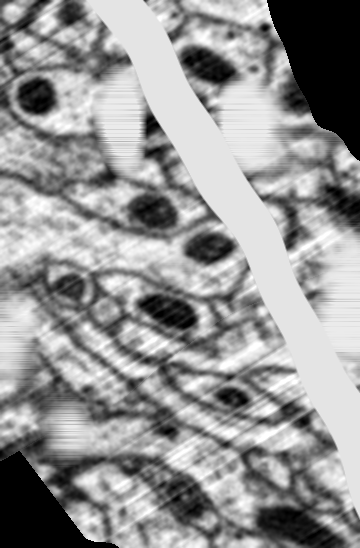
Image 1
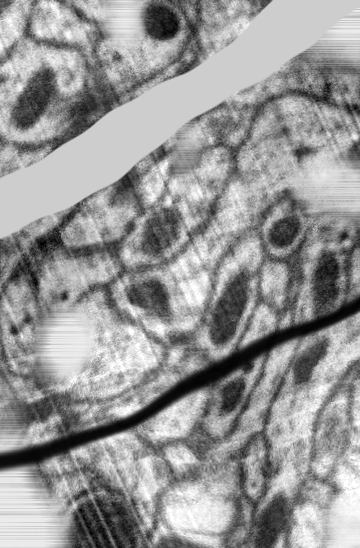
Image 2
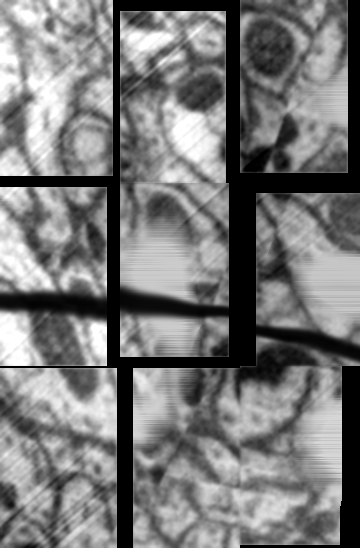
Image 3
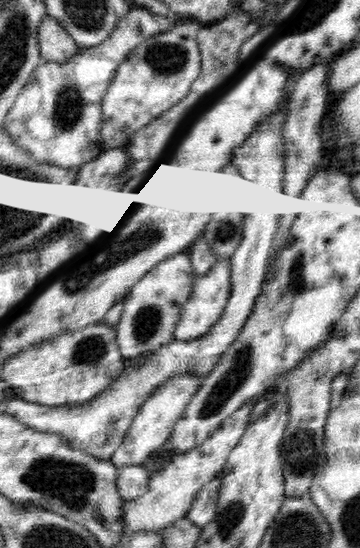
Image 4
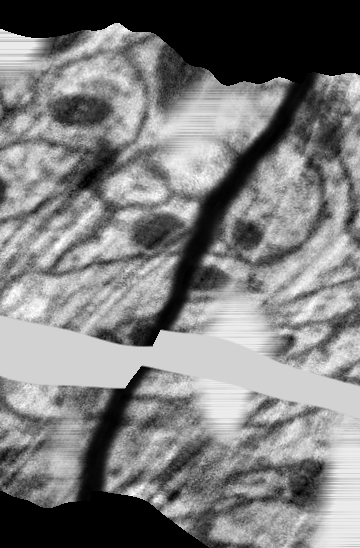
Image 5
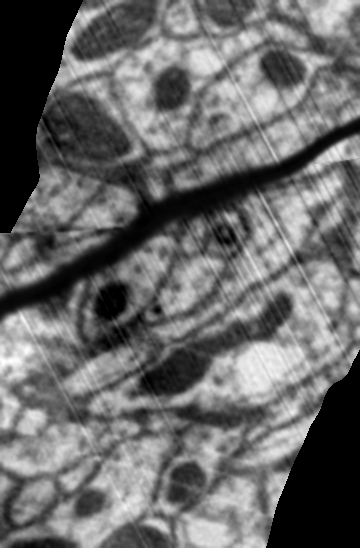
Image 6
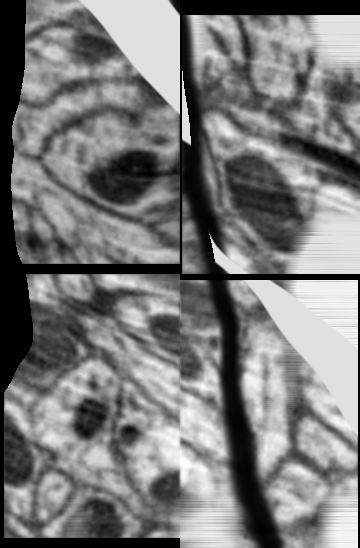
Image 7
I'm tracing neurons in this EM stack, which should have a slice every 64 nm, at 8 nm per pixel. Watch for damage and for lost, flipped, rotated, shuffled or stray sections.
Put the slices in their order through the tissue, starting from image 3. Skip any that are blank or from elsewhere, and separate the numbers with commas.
3, 7, 6, 4, 5, 1, 2

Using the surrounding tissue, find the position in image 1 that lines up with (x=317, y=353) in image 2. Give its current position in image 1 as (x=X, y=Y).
(x=153, y=430)

